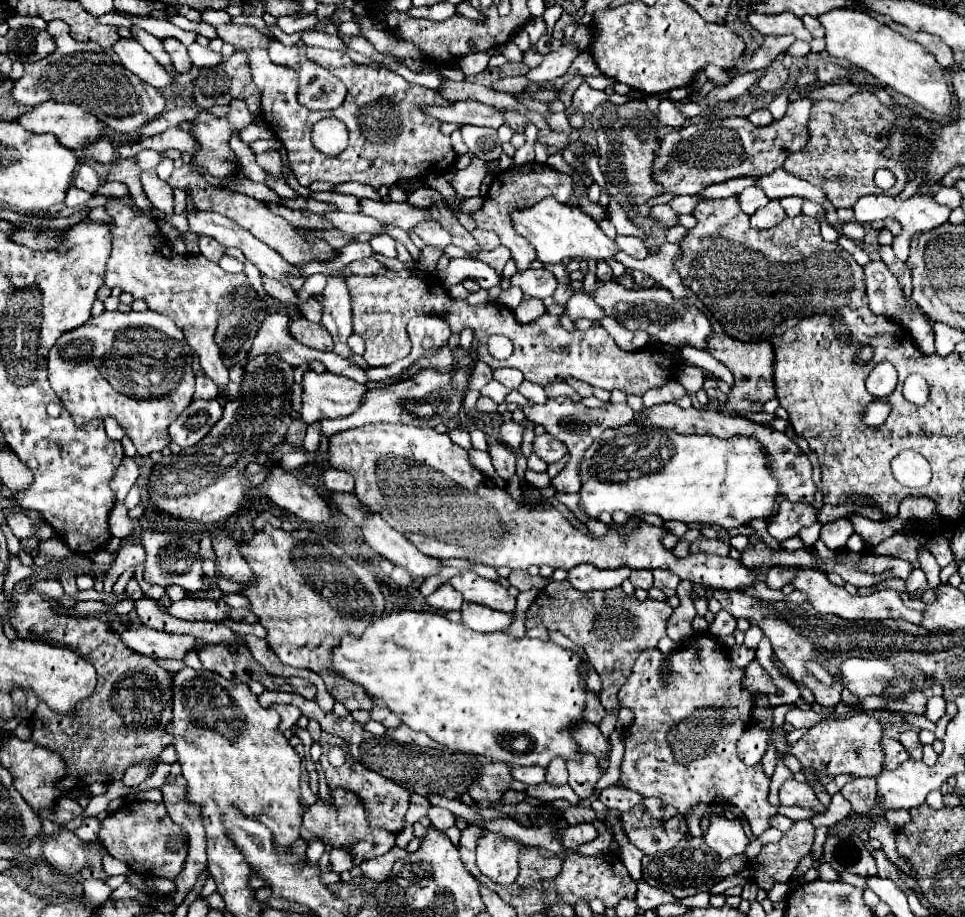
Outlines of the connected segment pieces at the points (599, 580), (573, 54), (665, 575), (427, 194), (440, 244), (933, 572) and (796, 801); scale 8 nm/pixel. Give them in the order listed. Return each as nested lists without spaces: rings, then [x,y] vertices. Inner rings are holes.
[[[582,563],[576,565],[570,573],[570,583],[580,589],[580,591],[604,591],[604,589],[614,589],[618,585],[622,585],[624,579],[630,577],[630,569],[628,567],[620,567],[620,569],[596,569],[590,563]]]
[[[574,43],[562,45],[558,51],[544,55],[542,65],[536,67],[536,69],[532,69],[526,77],[528,77],[530,81],[534,81],[534,83],[558,79],[558,77],[562,77],[562,75],[570,69],[570,65],[572,65],[572,61],[578,57],[578,53],[580,53],[580,49],[578,49]]]
[[[654,571],[654,587],[658,587],[660,591],[664,591],[666,595],[676,595],[676,587],[680,583],[680,577],[672,571]]]
[[[420,187],[420,189],[416,189],[408,195],[406,203],[412,203],[416,207],[430,207],[430,205],[436,205],[436,203],[442,203],[442,201],[444,201],[444,197],[436,189]]]
[[[432,221],[432,223],[418,223],[412,231],[414,231],[426,245],[432,245],[432,247],[442,249],[442,251],[450,245],[450,239],[452,239],[452,235],[450,235],[446,229],[442,229],[442,225],[436,223],[436,221]]]
[[[920,551],[920,565],[922,565],[922,571],[928,577],[928,587],[930,589],[938,587],[938,583],[940,583],[940,565],[936,563],[936,559],[928,551]]]
[[[788,779],[780,789],[780,803],[782,805],[796,805],[816,811],[816,815],[822,815],[826,807],[816,799],[812,787],[808,783],[798,783],[796,779]]]

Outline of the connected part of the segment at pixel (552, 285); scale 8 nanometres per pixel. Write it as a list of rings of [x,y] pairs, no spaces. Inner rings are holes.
[[[528,269],[524,273],[516,273],[512,277],[512,285],[520,287],[528,297],[546,299],[554,293],[558,281],[548,269]]]

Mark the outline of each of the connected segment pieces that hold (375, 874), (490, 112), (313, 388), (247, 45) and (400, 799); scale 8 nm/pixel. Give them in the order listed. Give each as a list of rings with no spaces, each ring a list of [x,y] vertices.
[[[392,847],[392,851],[388,851],[388,855],[380,855],[380,859],[370,859],[370,861],[364,861],[360,863],[360,869],[364,873],[364,877],[372,879],[372,881],[384,881],[394,865],[394,861],[406,857],[408,851],[406,849],[398,849],[398,847]]]
[[[456,101],[450,107],[428,107],[428,111],[436,115],[440,121],[450,123],[468,123],[492,129],[498,129],[506,123],[504,115],[496,107],[480,101]]]
[[[306,371],[304,379],[302,379],[302,387],[304,387],[304,401],[302,401],[302,409],[300,415],[306,423],[314,423],[320,419],[340,419],[340,417],[348,417],[352,415],[352,411],[356,411],[356,407],[362,405],[368,389],[362,383],[356,383],[354,379],[346,379],[342,375],[334,375],[334,373],[314,373],[314,371]]]
[[[232,23],[232,25],[222,25],[216,31],[218,31],[218,35],[224,43],[230,43],[240,51],[250,51],[250,49],[256,49],[256,47],[268,49],[270,39],[266,35],[258,33],[250,25],[234,25]]]
[[[322,733],[320,741],[322,741],[322,749],[324,749],[324,751],[322,751],[322,757],[320,757],[320,763],[322,763],[322,767],[324,767],[328,787],[330,787],[330,789],[344,787],[344,789],[359,795],[360,799],[364,799],[364,801],[368,799],[368,801],[366,801],[366,803],[368,803],[368,819],[370,819],[372,827],[380,827],[380,829],[386,829],[386,831],[390,831],[390,833],[398,833],[398,831],[404,827],[404,815],[406,815],[406,811],[408,811],[410,791],[404,789],[404,787],[400,787],[398,783],[394,783],[394,781],[390,781],[390,779],[386,779],[386,777],[382,777],[382,775],[378,775],[378,773],[366,769],[364,765],[360,765],[360,763],[358,763],[354,757],[350,757],[350,755],[348,755],[346,763],[344,763],[340,769],[332,767],[332,765],[328,763],[328,759],[326,759],[326,753],[328,753],[328,749],[332,747],[332,743],[338,743],[338,737],[334,737],[334,735],[330,735],[330,733]]]

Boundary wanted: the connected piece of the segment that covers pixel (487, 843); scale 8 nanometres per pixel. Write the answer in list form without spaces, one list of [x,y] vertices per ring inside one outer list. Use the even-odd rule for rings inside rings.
[[[488,831],[488,835],[482,835],[476,845],[480,871],[500,885],[514,883],[518,877],[518,855],[522,847],[526,845],[516,839]]]

